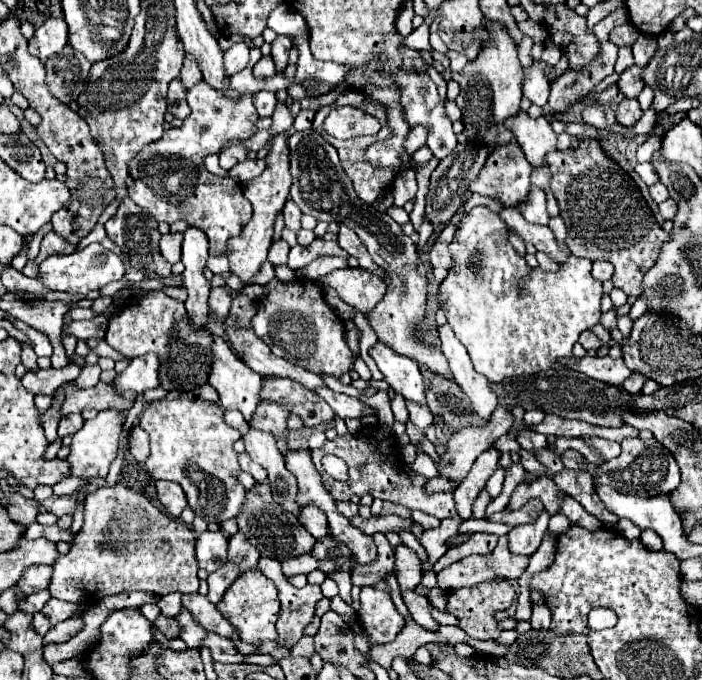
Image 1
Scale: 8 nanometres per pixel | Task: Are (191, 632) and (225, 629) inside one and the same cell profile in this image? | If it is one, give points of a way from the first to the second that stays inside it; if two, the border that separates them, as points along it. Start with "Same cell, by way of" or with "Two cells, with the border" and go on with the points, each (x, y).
Two cells, with the border (183, 607), (189, 610), (192, 618), (207, 631)

